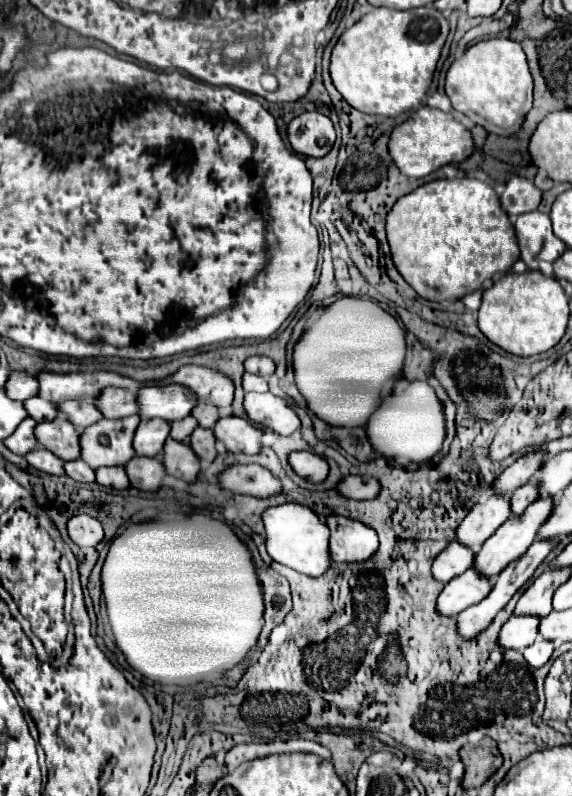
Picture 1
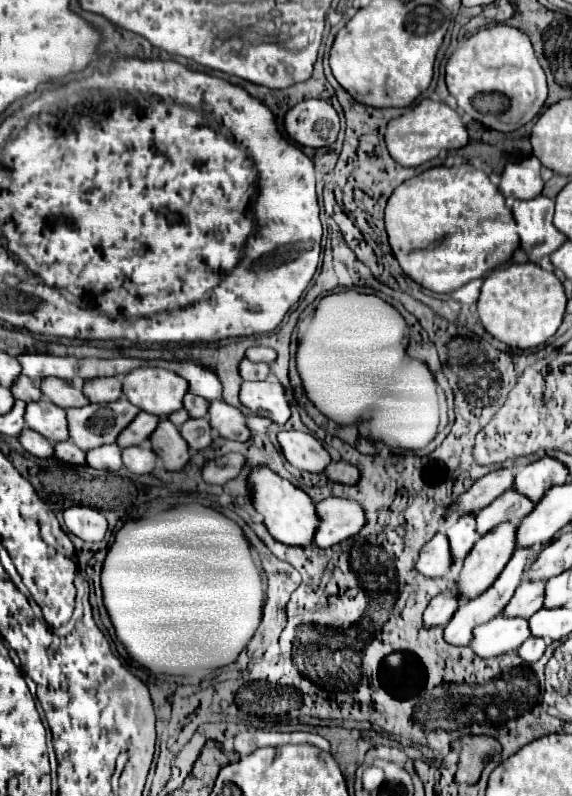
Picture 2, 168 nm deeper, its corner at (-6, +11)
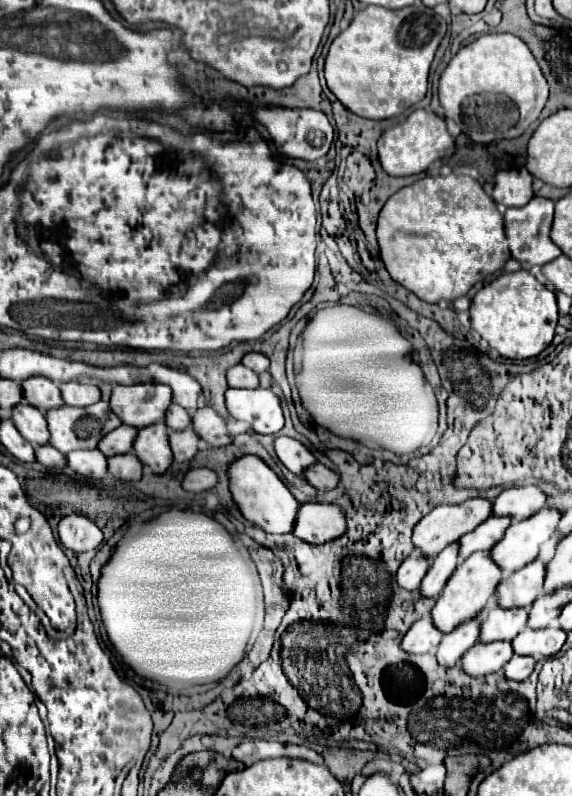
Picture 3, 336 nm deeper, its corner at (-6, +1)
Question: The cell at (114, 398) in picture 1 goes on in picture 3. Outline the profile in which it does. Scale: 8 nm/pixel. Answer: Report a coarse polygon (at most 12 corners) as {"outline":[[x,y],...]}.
{"outline":[[94,382],[60,386],[68,406],[90,406],[102,398]]}

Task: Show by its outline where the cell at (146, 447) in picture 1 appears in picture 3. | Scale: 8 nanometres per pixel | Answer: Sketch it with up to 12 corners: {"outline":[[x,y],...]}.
{"outline":[[122,424],[98,444],[104,456],[126,454],[138,436],[136,426]]}

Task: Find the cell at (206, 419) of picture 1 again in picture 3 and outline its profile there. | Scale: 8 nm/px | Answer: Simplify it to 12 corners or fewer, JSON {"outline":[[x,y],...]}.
{"outline":[[180,404],[166,412],[168,430],[186,430],[192,416]]}

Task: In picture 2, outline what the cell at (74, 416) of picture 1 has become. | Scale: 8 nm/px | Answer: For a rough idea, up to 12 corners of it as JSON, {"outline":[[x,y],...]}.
{"outline":[[42,378],[40,390],[60,408],[86,406],[86,396],[62,378]]}

